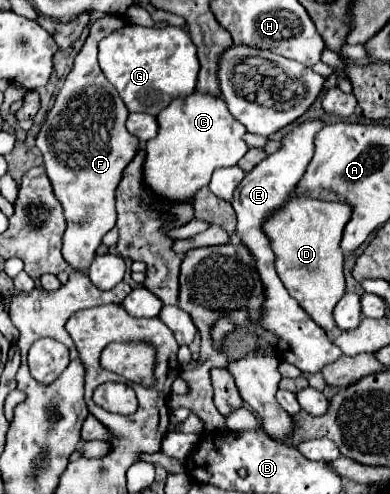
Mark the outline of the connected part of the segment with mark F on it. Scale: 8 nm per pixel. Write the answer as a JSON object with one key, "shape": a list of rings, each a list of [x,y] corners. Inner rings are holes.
{"shape":[[[104,16],[90,26],[90,34],[56,96],[54,108],[36,136],[36,148],[42,152],[48,178],[68,222],[62,254],[68,266],[80,272],[86,272],[96,258],[102,238],[116,224],[116,186],[124,168],[140,150],[138,138],[124,128],[128,108],[96,60],[98,42],[114,30],[118,30],[116,16]]]}

